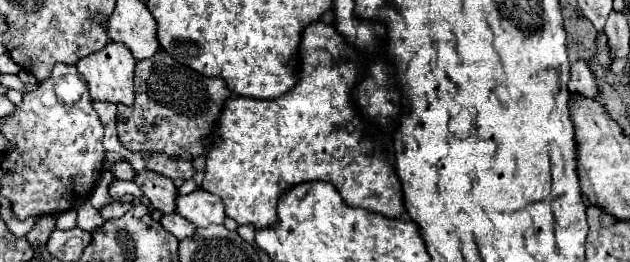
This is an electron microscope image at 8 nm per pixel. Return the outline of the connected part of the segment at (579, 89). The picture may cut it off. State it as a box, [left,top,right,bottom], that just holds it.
[570,61,598,97]

